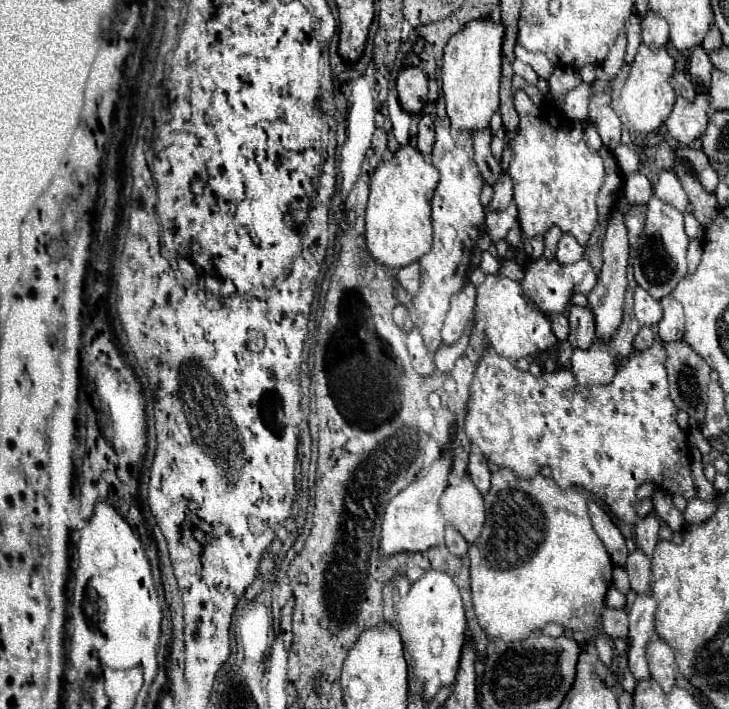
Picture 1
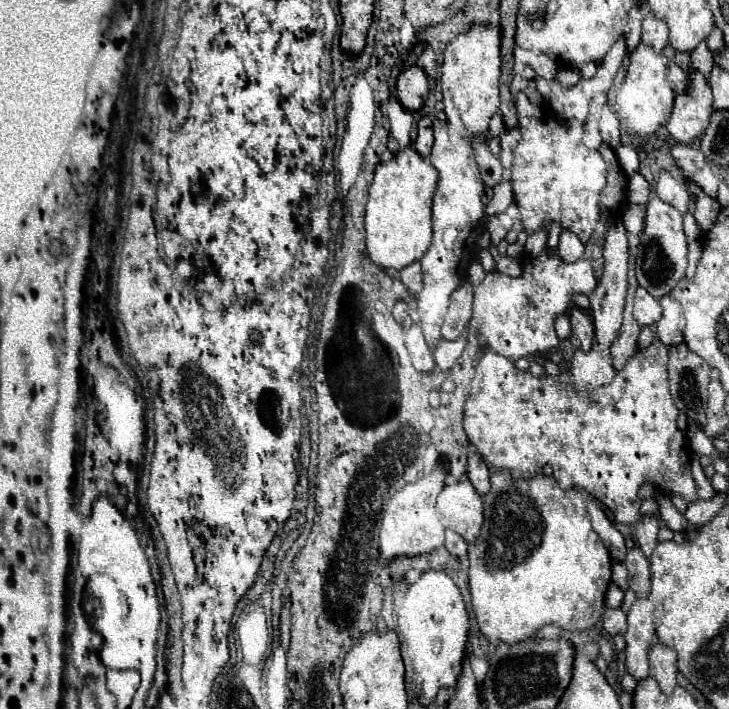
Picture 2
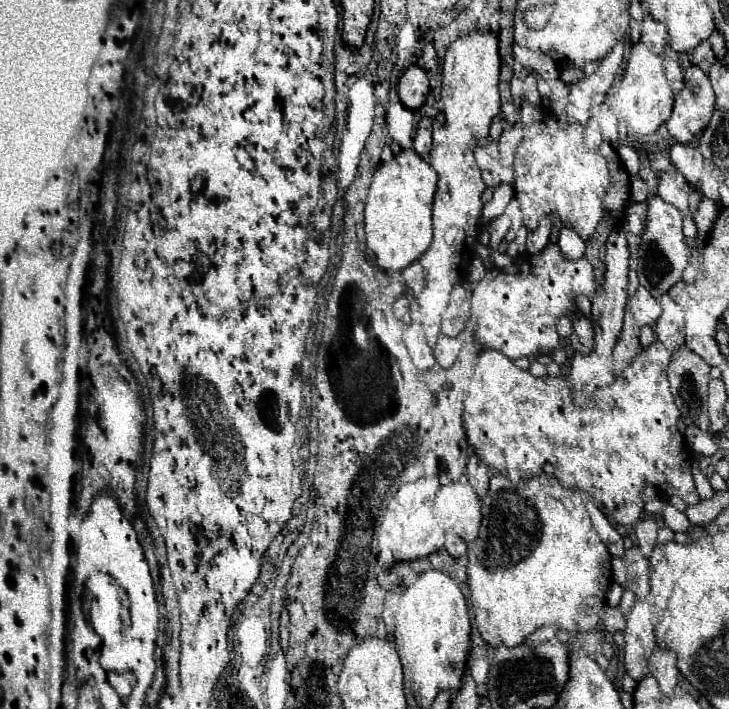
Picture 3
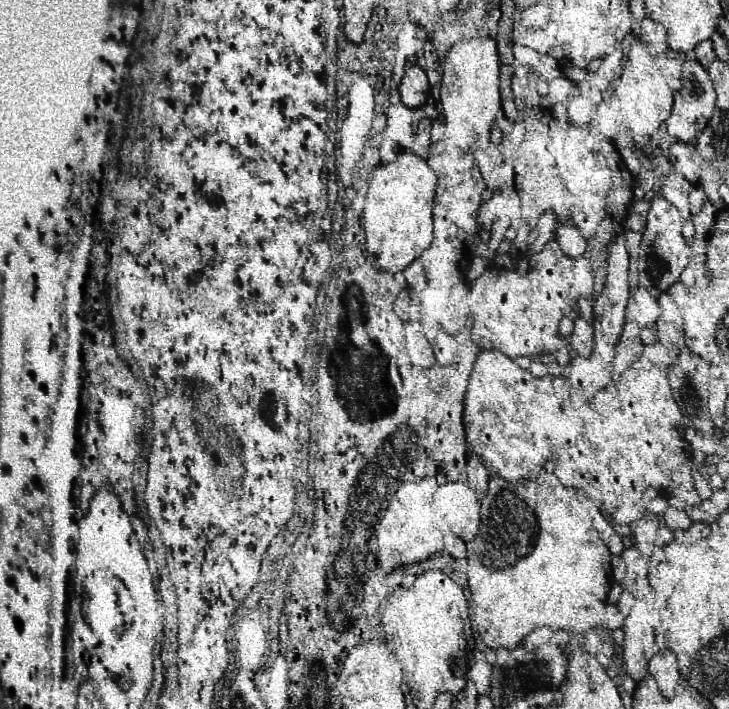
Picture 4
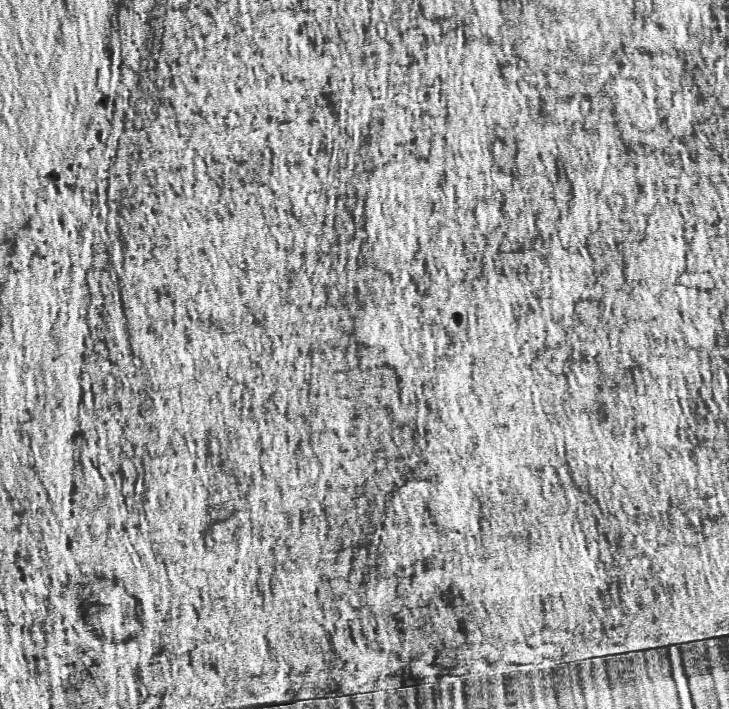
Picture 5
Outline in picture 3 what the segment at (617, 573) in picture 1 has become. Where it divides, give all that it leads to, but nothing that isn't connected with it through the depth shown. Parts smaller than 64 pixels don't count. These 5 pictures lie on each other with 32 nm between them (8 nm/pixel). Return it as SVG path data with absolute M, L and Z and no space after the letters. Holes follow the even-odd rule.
M614 558L612 560L612 580L622 584L624 586L624 580L628 578L628 570L626 570L626 564L622 558Z

